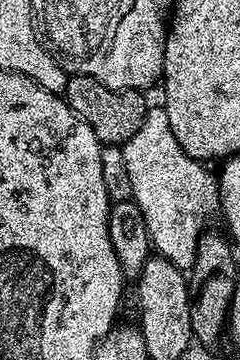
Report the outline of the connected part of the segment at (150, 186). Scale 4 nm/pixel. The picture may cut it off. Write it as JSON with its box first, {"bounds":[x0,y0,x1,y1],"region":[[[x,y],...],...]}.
{"bounds":[121,105,220,270],"region":[[[151,105],[143,119],[142,127],[121,147],[130,177],[132,198],[144,218],[151,247],[168,261],[174,262],[181,270],[191,269],[196,257],[197,242],[203,236],[206,225],[220,209],[220,187],[217,177],[205,169],[201,161],[190,158],[170,128],[169,115],[163,105]]]}

